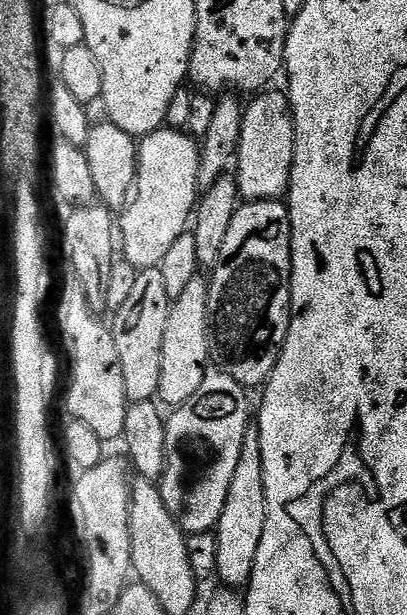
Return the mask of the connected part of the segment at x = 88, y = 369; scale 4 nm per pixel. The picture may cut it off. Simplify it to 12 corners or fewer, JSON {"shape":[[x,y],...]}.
{"shape":[[77,280],[58,329],[70,356],[66,409],[103,443],[128,402],[113,332]]}

